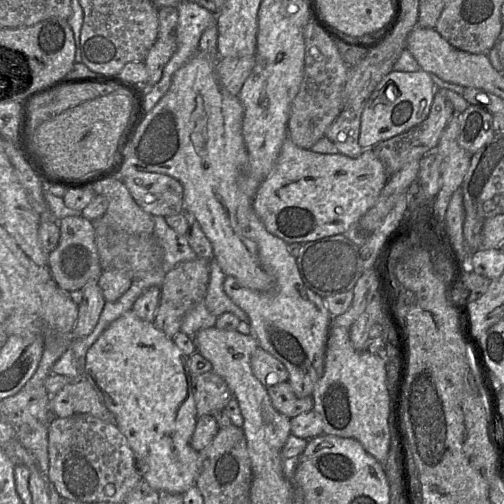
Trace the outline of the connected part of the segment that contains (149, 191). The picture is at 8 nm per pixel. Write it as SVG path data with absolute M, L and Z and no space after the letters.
M136 171L122 182L136 204L150 215L166 217L183 211L182 184L169 175Z

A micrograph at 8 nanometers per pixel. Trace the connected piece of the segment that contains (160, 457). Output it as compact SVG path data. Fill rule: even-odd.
M132 310L114 320L86 353L85 379L114 415L114 423L127 438L142 479L159 493L184 494L196 486L200 471L199 452L190 445L197 413L188 357L153 322L142 320Z

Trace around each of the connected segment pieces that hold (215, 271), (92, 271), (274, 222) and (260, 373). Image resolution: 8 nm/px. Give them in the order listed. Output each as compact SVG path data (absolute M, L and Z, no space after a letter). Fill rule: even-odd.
M213 264L211 275L209 275L207 293L203 299L208 311L216 317L221 316L225 312L231 312L240 321L249 322L248 315L225 293L223 288L225 277L220 267L217 264Z
M67 216L59 220L60 240L57 247L48 254L48 263L52 276L58 286L70 293L81 290L88 282L97 281L102 268L95 244L93 223L80 216Z
M287 126L287 137L282 145L279 157L271 173L267 176L267 178L262 182L262 184L256 191L256 194L253 199L253 209L257 214L257 216L262 221L262 223L265 225L266 229L270 233L282 238L286 243L292 243L292 242L306 243L310 241L316 241L324 237L345 233L371 207L375 205L388 179L389 175L387 174L383 163L374 153L373 148L366 149L360 156L356 158L351 158L341 153L323 154L313 152L310 149L302 149L297 145L295 145L288 135L288 126Z
M259 346L253 352L250 364L254 376L265 388L288 381L289 374L286 367Z

